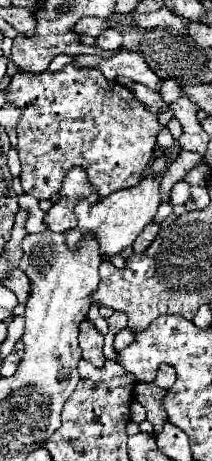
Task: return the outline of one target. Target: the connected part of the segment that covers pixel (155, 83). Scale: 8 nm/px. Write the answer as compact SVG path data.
M120 50L112 58L100 58L100 56L74 56L72 58L74 66L86 66L86 68L100 68L102 74L110 80L118 76L126 76L134 82L144 84L146 88L158 92L162 78L158 78L150 66L144 62L144 58L136 52L130 50Z

